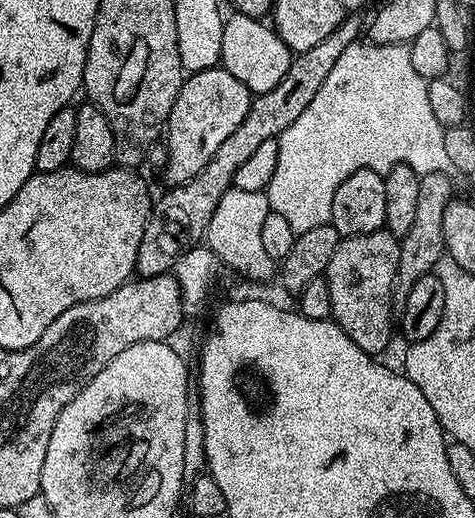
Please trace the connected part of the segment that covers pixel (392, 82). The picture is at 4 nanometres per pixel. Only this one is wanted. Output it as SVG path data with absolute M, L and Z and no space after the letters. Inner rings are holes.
M358 40L339 56L335 68L331 68L323 88L315 92L315 100L303 108L299 120L291 124L277 139L279 144L279 165L267 191L269 209L279 212L299 235L310 228L330 225L331 200L335 200L335 188L351 176L351 172L374 170L382 176L396 165L409 165L416 174L453 170L450 158L443 144L446 127L435 120L431 103L427 100L428 81L415 72L411 64L408 45L379 46L370 40Z

